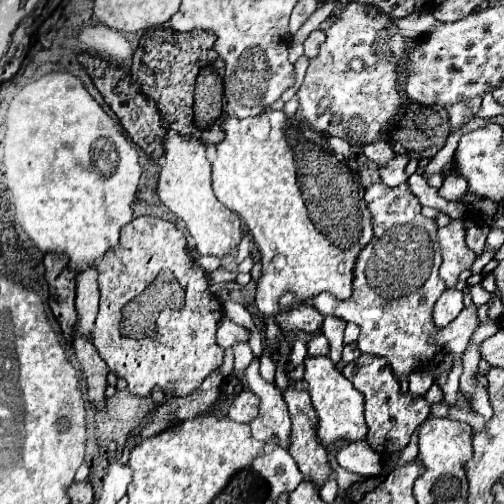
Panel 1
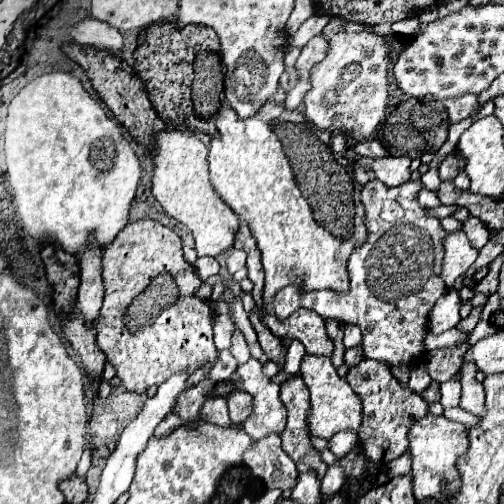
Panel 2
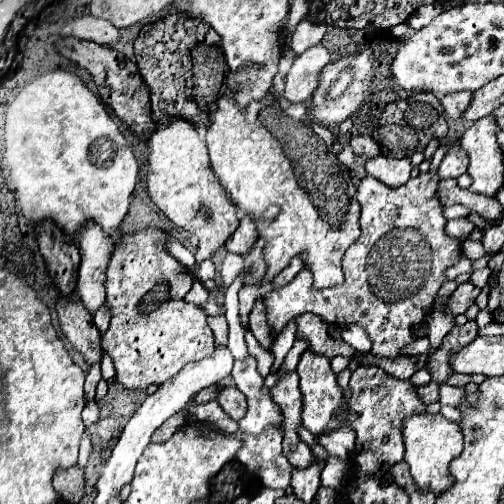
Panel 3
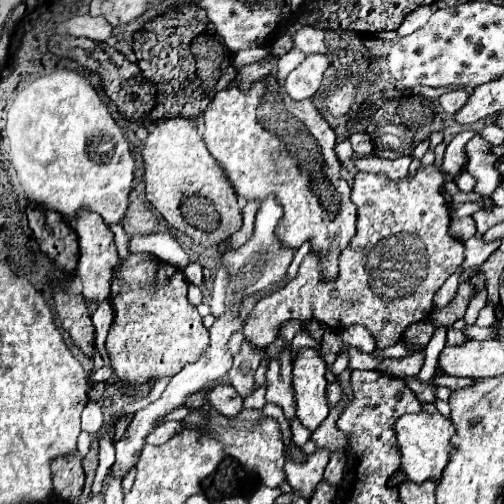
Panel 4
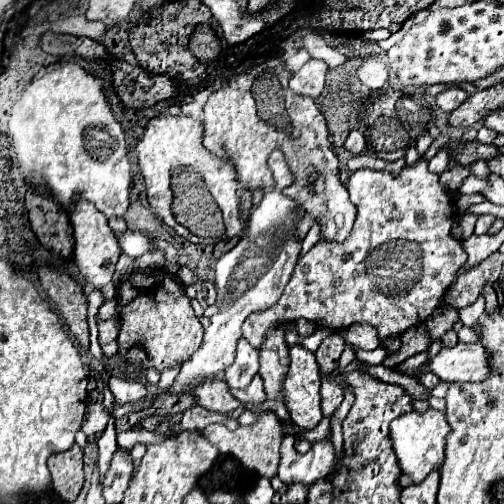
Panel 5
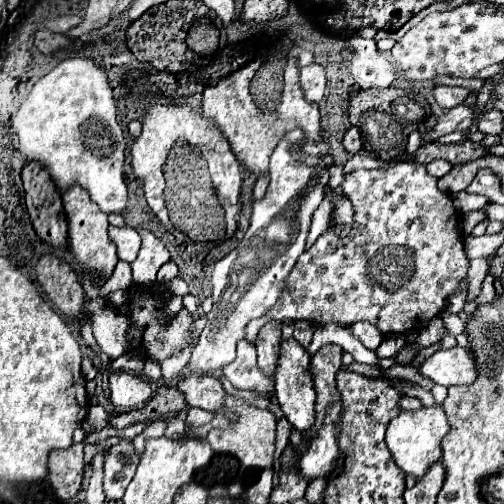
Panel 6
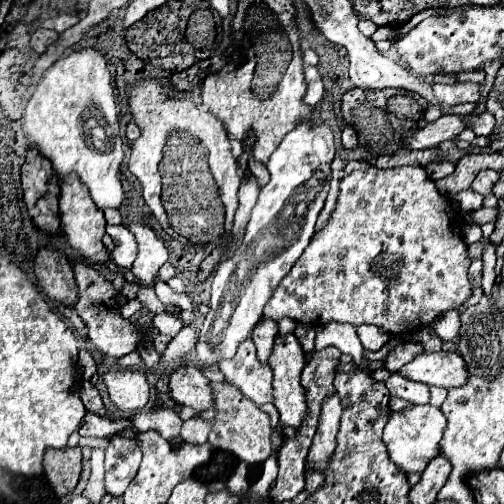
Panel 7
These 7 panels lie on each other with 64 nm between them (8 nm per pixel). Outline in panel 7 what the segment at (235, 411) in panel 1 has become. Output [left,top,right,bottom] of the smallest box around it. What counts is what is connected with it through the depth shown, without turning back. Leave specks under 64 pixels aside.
[170,362,212,410]

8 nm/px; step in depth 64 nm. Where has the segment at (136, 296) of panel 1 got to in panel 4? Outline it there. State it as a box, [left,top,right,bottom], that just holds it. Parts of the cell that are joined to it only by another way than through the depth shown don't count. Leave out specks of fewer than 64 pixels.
[106,254,208,384]

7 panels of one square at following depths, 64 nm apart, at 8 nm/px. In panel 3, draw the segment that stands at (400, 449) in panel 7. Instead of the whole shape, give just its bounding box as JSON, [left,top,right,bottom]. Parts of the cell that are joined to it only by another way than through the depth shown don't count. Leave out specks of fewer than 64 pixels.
[402,412,462,494]

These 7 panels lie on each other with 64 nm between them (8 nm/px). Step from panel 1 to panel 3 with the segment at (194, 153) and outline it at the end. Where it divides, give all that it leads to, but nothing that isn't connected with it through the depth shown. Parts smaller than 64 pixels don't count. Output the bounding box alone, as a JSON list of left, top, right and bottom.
[148,118,240,266]

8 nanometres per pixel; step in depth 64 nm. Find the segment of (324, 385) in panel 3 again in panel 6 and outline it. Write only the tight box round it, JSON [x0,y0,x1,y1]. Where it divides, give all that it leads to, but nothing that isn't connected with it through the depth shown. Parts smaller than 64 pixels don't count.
[274,338,316,432]

